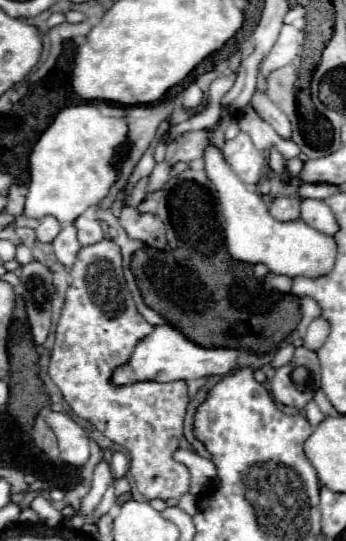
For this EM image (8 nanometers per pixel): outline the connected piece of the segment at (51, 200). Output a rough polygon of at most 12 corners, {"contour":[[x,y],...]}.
{"contour":[[62,109],[28,157],[24,215],[72,223],[118,177],[122,117]]}

